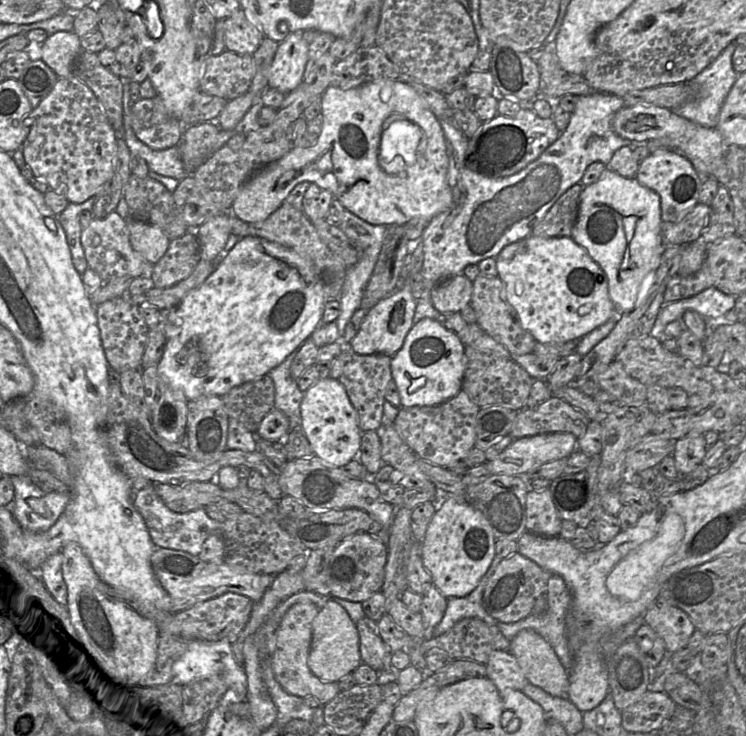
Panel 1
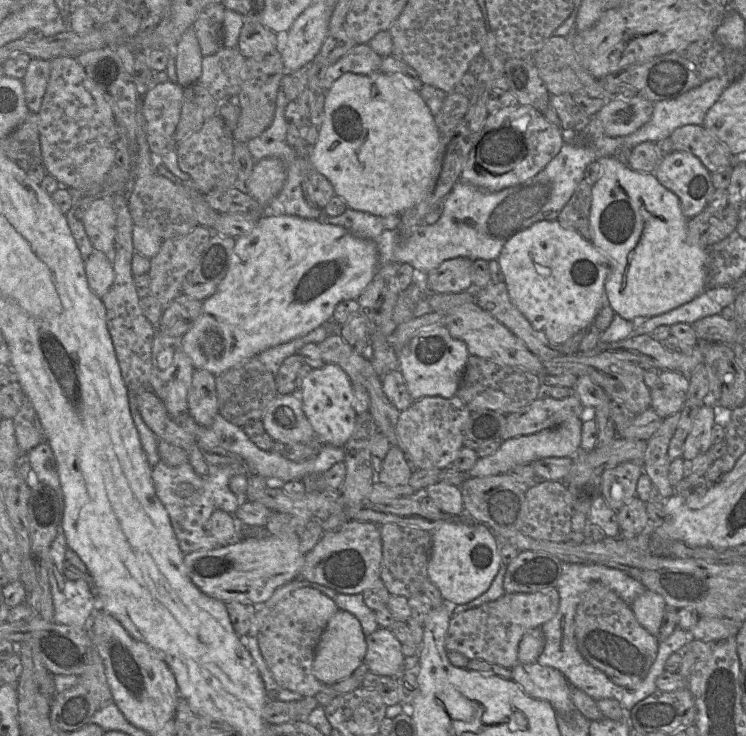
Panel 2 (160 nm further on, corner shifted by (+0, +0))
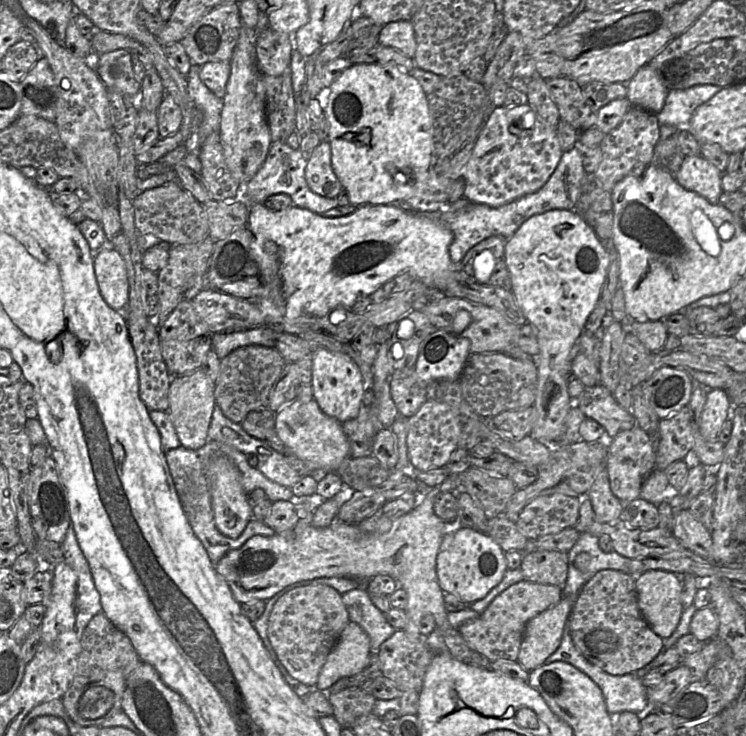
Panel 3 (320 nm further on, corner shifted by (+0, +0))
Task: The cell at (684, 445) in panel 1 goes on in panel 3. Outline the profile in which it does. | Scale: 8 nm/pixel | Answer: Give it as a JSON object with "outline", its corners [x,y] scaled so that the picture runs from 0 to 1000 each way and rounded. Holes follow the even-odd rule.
{"outline":[[[965,527],[949,530],[938,571],[938,588],[945,598],[962,598],[962,591],[975,571],[979,548],[972,530]]]}

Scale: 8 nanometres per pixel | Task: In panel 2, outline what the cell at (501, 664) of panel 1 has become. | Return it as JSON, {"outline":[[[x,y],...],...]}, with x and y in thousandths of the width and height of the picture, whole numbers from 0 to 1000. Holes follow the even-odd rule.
{"outline":[[[720,899],[693,901],[685,908],[686,924],[714,948],[736,954],[747,970],[769,974],[772,962],[765,950],[767,932],[748,910]]]}

